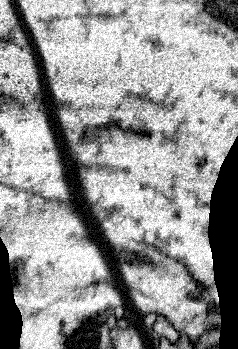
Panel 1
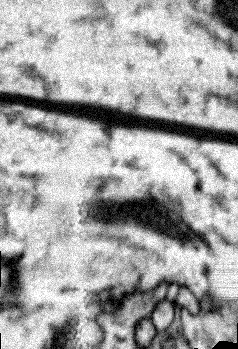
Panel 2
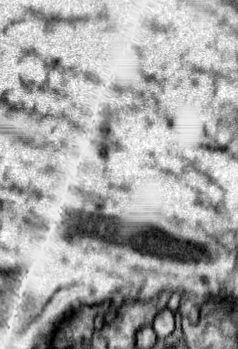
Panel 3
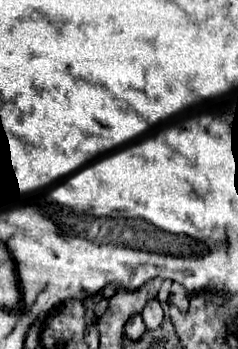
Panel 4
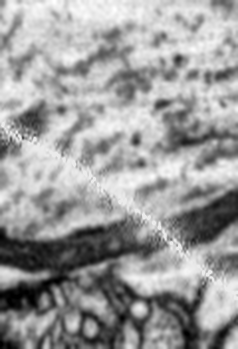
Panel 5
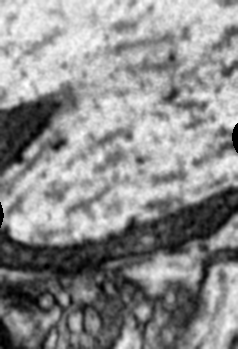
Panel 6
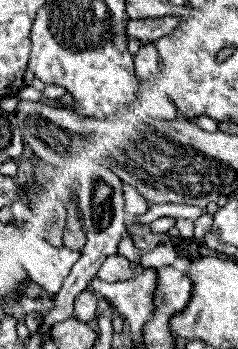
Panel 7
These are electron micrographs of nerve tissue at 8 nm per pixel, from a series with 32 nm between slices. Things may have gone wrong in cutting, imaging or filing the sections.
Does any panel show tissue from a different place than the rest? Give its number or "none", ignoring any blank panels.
7

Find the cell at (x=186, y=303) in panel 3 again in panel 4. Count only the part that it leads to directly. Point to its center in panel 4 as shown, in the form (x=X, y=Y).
(x=180, y=297)

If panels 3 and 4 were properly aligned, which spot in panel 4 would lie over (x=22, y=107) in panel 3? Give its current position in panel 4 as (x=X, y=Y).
(x=33, y=112)

